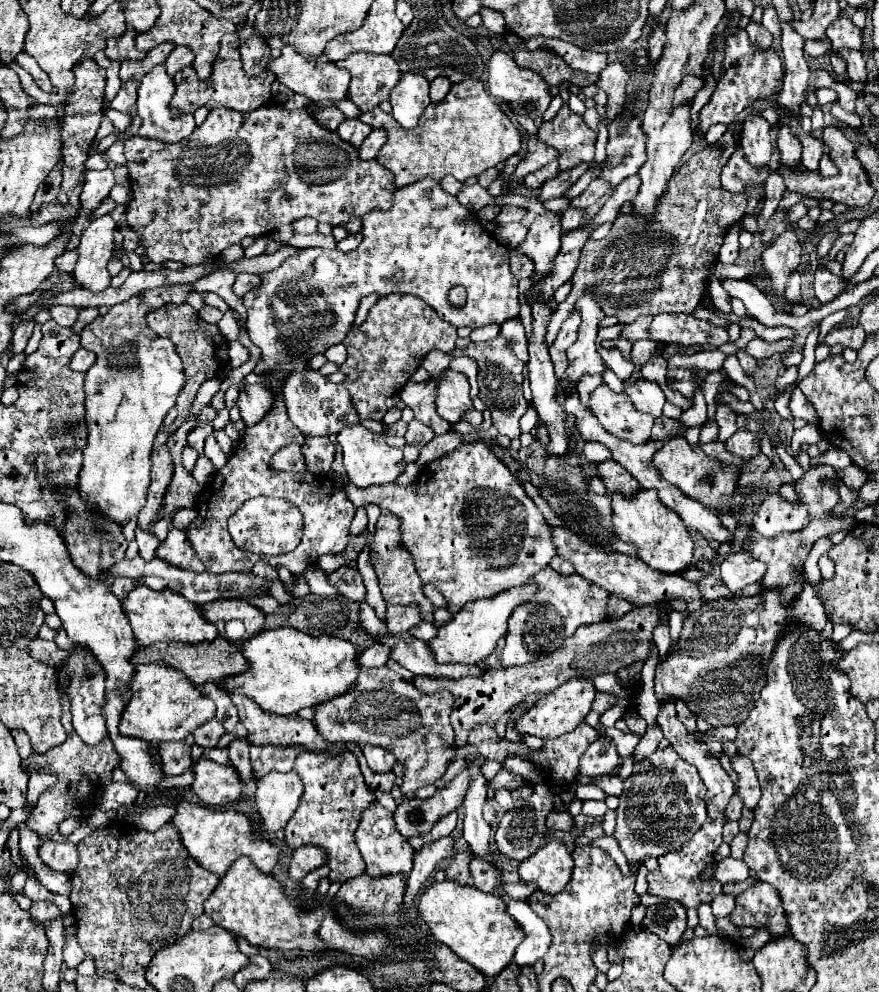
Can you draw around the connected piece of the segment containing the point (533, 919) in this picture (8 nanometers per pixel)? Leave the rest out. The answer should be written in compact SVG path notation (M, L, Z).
M501 883L495 887L495 893L501 895L501 899L507 903L507 911L513 919L517 919L517 923L521 923L523 931L525 931L525 939L523 943L517 947L515 951L515 963L517 965L535 965L535 961L543 959L545 953L549 951L551 945L551 931L549 927L543 923L541 917L537 917L533 913L533 909L529 907L527 901L515 901L509 899L503 891L501 891Z

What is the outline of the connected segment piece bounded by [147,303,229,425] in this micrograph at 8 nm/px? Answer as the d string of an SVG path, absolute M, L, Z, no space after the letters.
M169 303L165 307L159 307L155 311L151 311L147 315L147 323L149 327L157 333L157 335L165 335L169 339L173 339L173 343L177 345L177 351L181 355L183 368L185 373L185 385L181 389L177 397L177 425L181 425L187 417L191 417L191 403L197 397L197 391L201 387L201 383L209 377L215 377L221 367L227 367L229 361L229 341L225 339L225 335L221 333L221 329L213 323L207 323L199 317L199 313L189 305L189 303Z

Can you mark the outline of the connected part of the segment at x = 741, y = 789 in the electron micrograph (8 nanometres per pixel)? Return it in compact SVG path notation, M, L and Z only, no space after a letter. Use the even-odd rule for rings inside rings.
M737 755L731 761L731 765L739 773L739 781L737 781L737 787L735 787L737 795L745 801L747 809L755 809L757 803L759 803L759 797L761 797L761 789L759 789L759 781L757 781L753 765L741 755Z

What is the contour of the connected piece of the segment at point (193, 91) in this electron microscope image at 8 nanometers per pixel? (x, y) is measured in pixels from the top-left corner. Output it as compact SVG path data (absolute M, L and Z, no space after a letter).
M231 33L221 39L221 49L213 63L213 73L205 83L197 79L197 73L193 73L193 67L185 67L181 73L173 77L173 81L175 81L175 93L171 99L171 107L179 109L181 113L195 113L199 107L207 107L207 109L225 107L239 113L249 113L271 99L271 83L275 81L275 75L271 71L265 71L257 77L245 75L241 57L239 57L239 39L235 33Z

